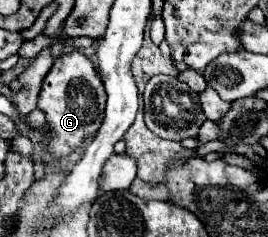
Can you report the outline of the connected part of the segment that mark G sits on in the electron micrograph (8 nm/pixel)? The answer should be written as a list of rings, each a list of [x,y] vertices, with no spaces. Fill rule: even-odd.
[[[81,52],[59,56],[51,66],[47,78],[43,80],[37,102],[37,108],[45,112],[45,120],[49,126],[49,132],[41,138],[41,142],[47,144],[45,150],[59,160],[75,152],[85,138],[95,136],[95,132],[99,130],[99,116],[103,116],[105,100],[107,94],[103,82],[87,56],[83,56]]]

